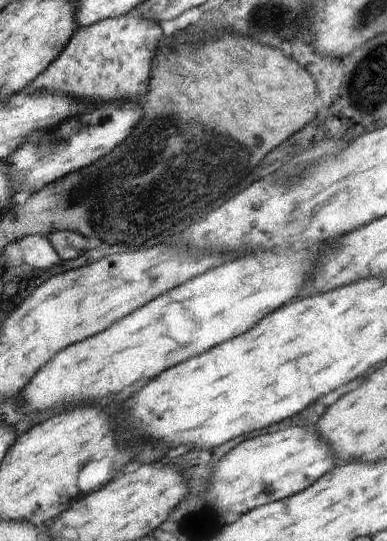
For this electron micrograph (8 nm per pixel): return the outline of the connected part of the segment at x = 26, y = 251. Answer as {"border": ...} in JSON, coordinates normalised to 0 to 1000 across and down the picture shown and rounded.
{"border":[[[103,433],[62,436],[47,444],[47,457],[57,464],[59,482],[98,497],[124,497],[158,482],[140,458]]]}

